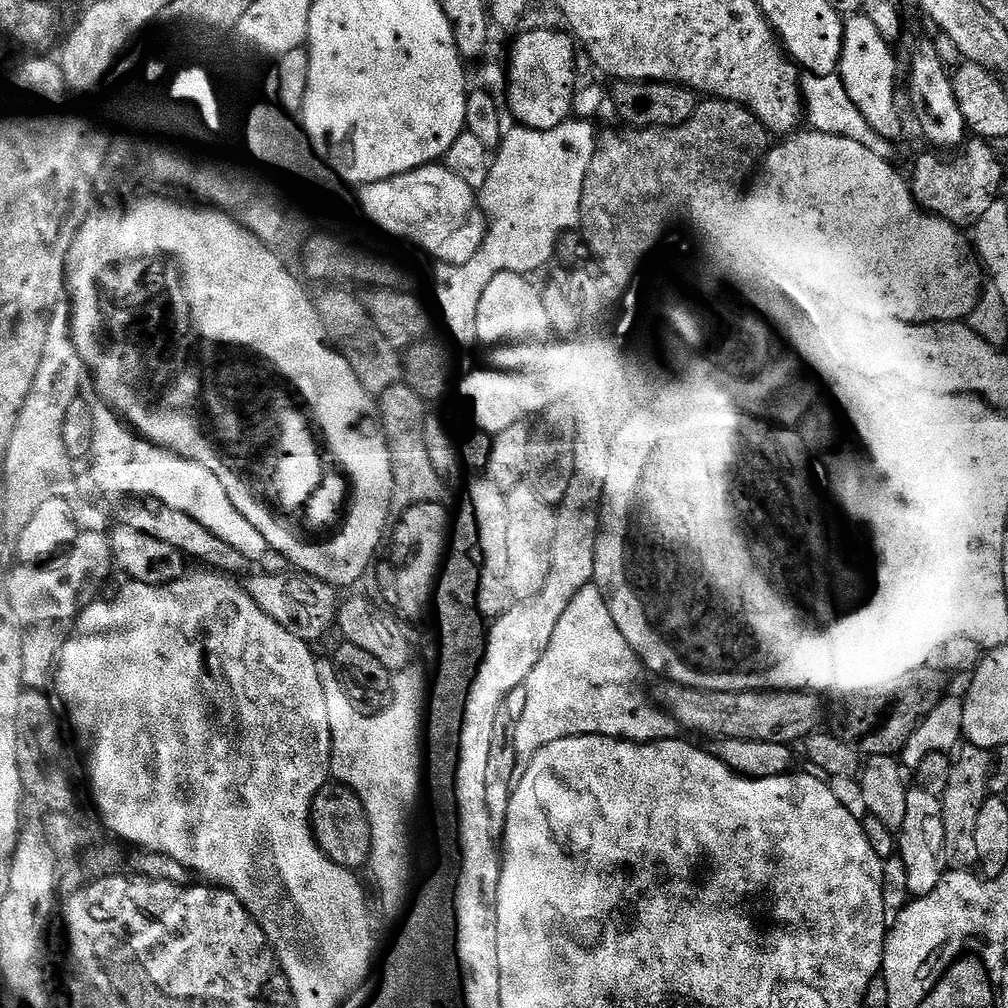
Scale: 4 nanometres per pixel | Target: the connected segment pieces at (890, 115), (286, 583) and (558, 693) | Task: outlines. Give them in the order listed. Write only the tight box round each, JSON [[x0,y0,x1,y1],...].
[[838,14,904,141],[246,570,341,642],[514,588,678,766]]

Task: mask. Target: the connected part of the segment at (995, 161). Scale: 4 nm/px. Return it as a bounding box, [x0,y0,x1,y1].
[910,138,1004,230]

